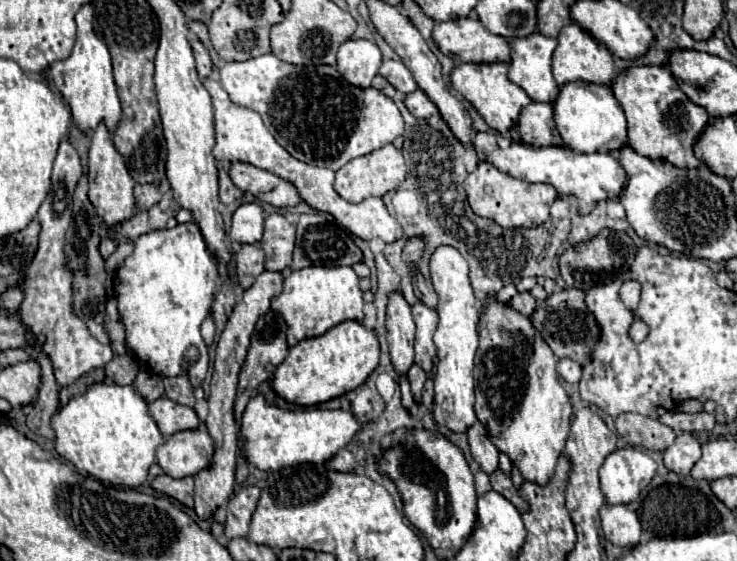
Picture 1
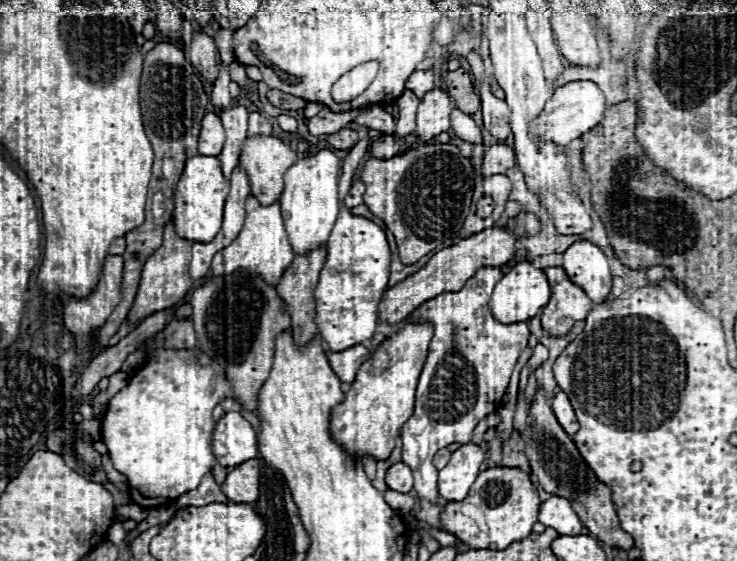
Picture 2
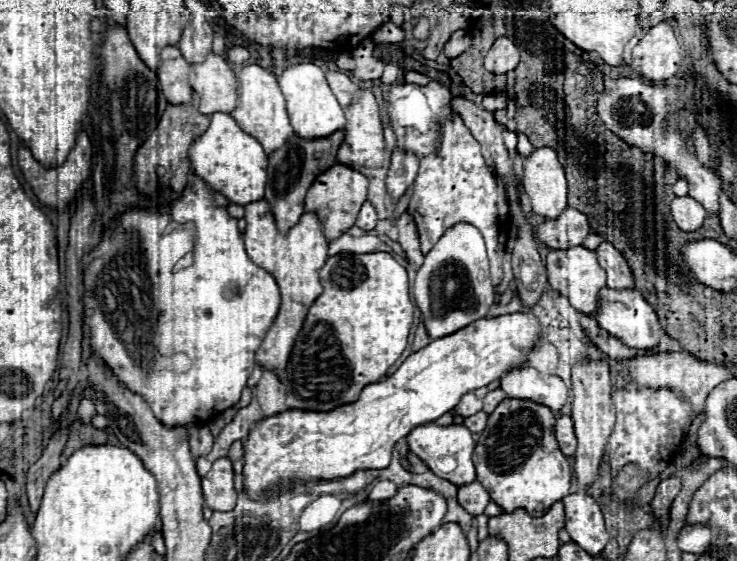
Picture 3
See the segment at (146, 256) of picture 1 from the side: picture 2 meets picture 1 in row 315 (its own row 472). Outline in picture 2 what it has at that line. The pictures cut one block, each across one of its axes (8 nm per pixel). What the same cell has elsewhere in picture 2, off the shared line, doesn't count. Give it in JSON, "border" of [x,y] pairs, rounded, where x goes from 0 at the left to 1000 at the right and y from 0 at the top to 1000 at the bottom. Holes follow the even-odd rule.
{"border":[[[261,620],[261,624],[209,624],[204,645],[198,652],[193,652],[174,681],[171,692],[166,692],[149,717],[147,717],[147,731],[138,745],[138,784],[141,791],[147,795],[147,809],[155,824],[155,834],[168,845],[174,852],[174,873],[176,873],[176,884],[185,898],[195,902],[195,906],[206,906],[206,902],[217,902],[223,895],[231,895],[231,891],[239,891],[244,888],[247,881],[269,870],[269,863],[274,859],[274,852],[288,838],[288,827],[290,827],[290,809],[285,802],[285,784],[288,784],[288,766],[290,766],[290,749],[288,749],[288,731],[293,720],[299,720],[304,709],[312,709],[315,706],[315,692],[312,684],[307,681],[307,674],[301,667],[293,667],[285,652],[274,652],[269,645],[269,620]]]}

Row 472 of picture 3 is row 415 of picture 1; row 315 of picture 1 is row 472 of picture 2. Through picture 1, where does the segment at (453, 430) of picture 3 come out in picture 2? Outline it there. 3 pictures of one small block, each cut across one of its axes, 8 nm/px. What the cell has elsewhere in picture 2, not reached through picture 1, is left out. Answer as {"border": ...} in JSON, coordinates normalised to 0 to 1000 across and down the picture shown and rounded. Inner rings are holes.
{"border":[[[627,791],[619,806],[613,806],[611,824],[594,845],[594,873],[605,891],[630,891],[635,873],[640,870],[651,827],[657,824],[657,806],[646,791]]]}

